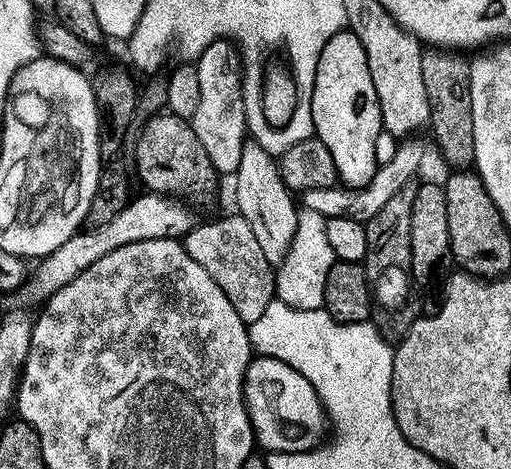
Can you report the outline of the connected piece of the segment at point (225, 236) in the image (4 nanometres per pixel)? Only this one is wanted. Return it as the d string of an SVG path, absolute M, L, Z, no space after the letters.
M238 215L223 217L220 221L207 221L196 224L194 229L182 238L185 251L209 271L213 283L225 291L229 303L241 315L241 319L250 327L257 319L261 319L261 314L265 312L265 307L269 307L271 301L276 300L275 276L276 266L265 259L265 254L261 252L261 247L257 244L256 237L253 236L253 227L245 223L245 219Z

